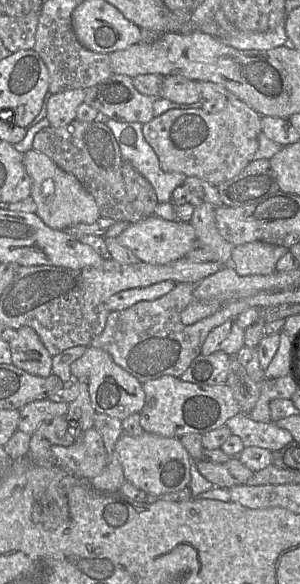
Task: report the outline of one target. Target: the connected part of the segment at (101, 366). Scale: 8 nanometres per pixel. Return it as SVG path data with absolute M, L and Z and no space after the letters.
M88 346L84 354L70 367L72 378L87 384L92 406L96 413L106 414L121 421L139 413L144 406L145 394L134 376L118 366L105 351Z

